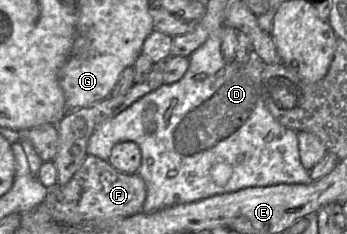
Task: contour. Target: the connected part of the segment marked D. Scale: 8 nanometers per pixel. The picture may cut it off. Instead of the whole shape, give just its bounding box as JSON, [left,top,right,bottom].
[87,28,312,213]

